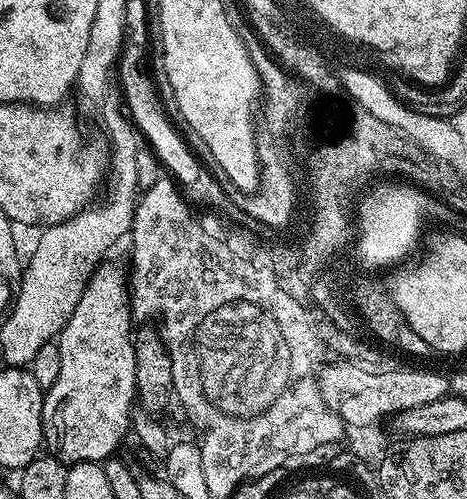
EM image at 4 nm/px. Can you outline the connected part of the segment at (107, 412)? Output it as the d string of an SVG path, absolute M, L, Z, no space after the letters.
M100 264L91 271L82 296L58 335L58 345L62 352L62 368L58 380L44 395L42 424L44 425L44 446L51 457L65 464L73 462L99 462L113 457L120 441L130 434L134 403L137 401L135 384L136 342L131 330L134 319L130 309L130 286L126 274L116 266Z

